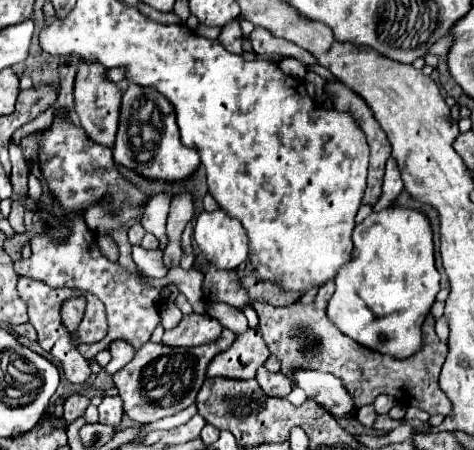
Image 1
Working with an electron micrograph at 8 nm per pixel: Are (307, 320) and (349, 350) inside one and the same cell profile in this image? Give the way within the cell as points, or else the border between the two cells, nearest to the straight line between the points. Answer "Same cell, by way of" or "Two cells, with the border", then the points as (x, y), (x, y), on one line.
Same cell, by way of (329, 337)

